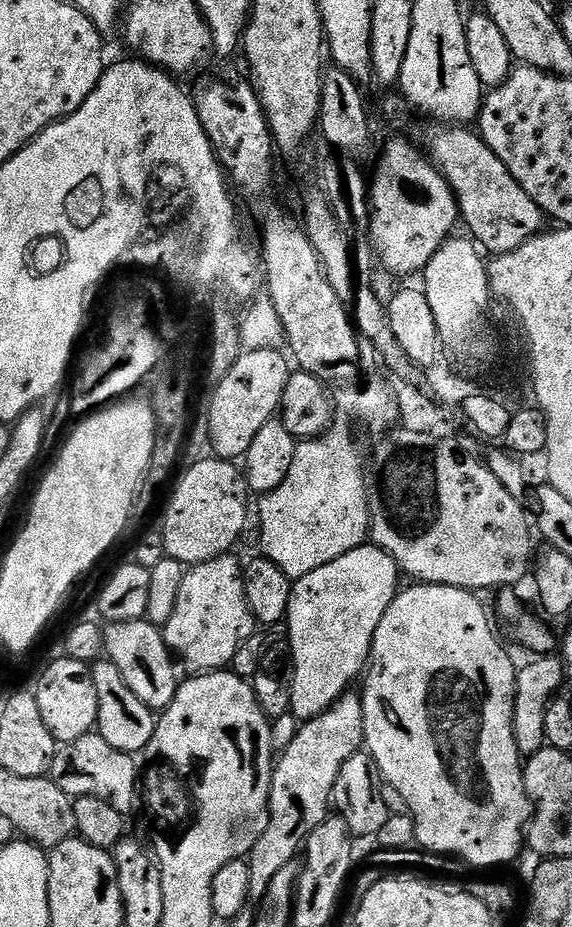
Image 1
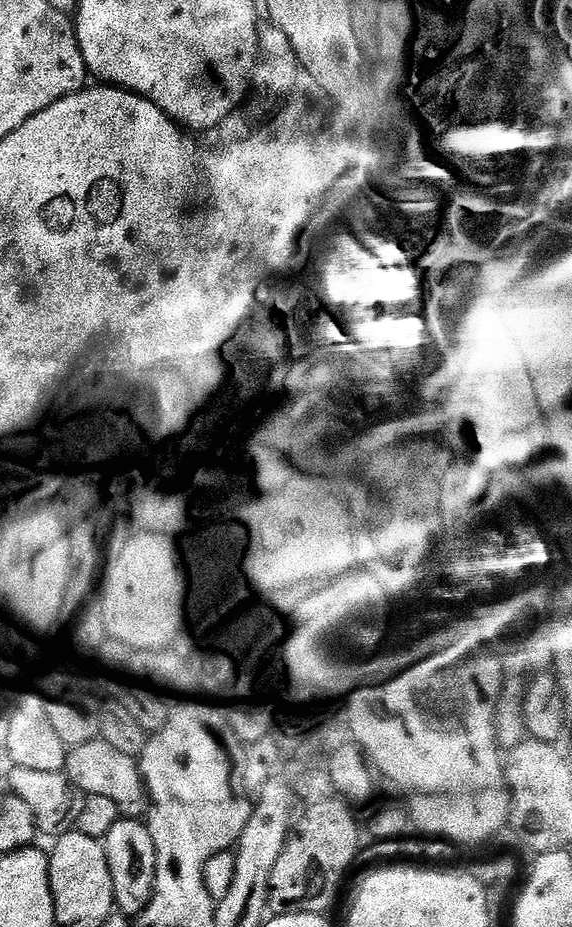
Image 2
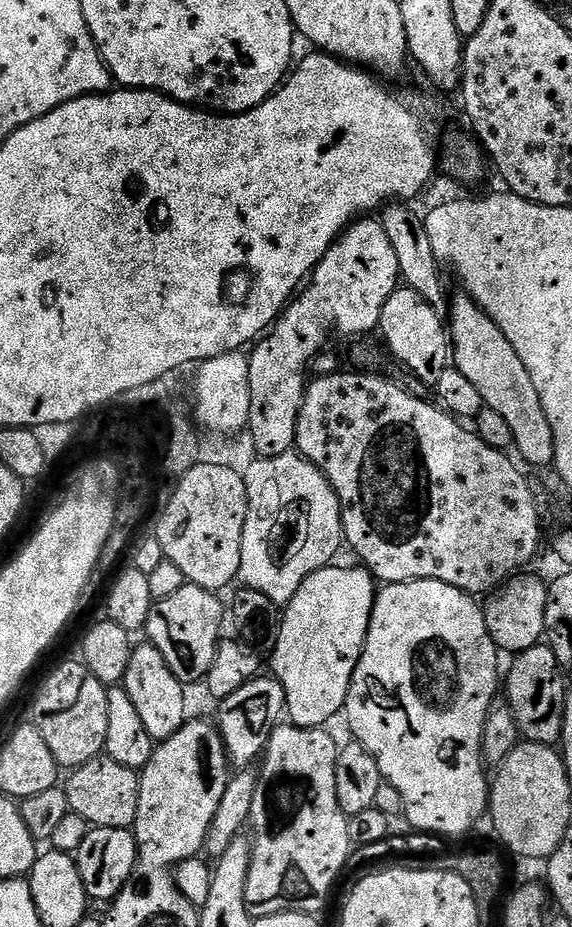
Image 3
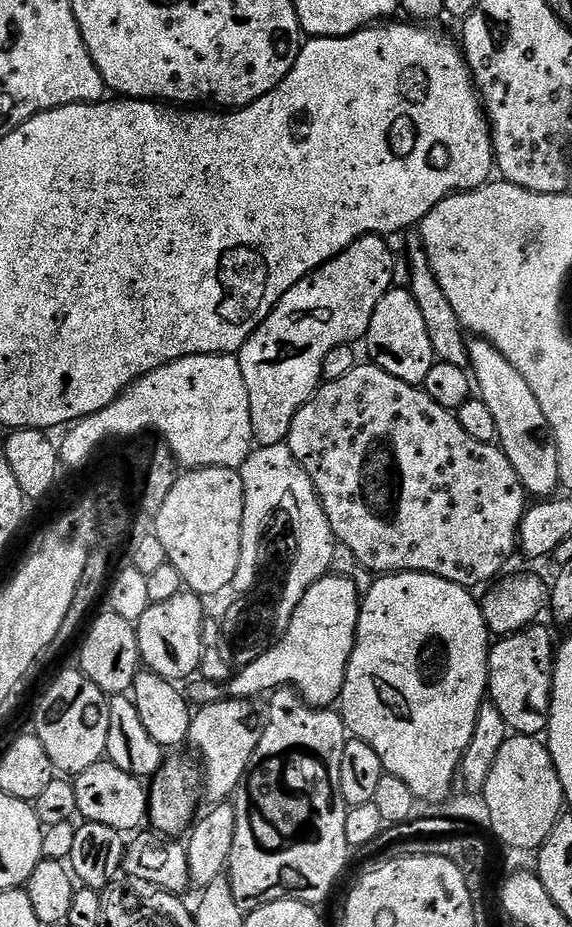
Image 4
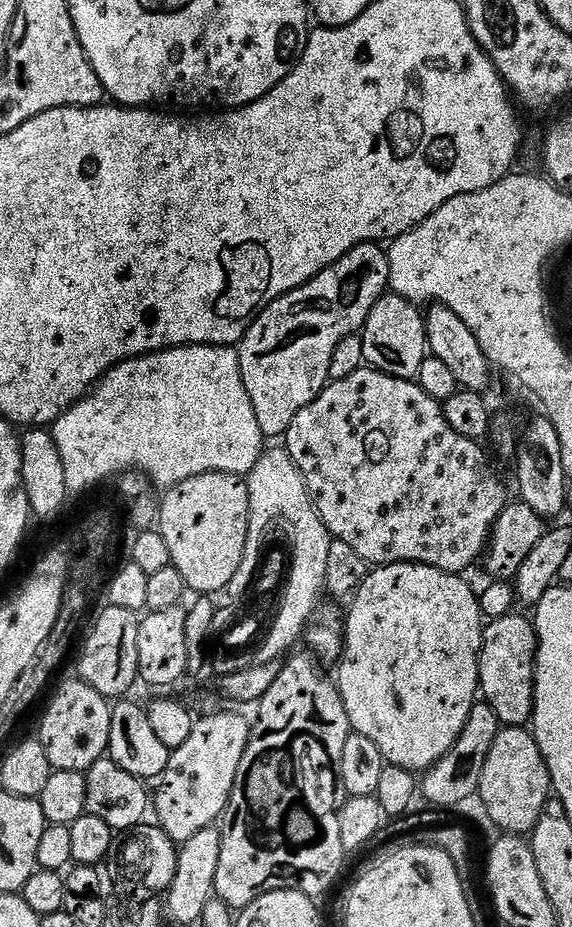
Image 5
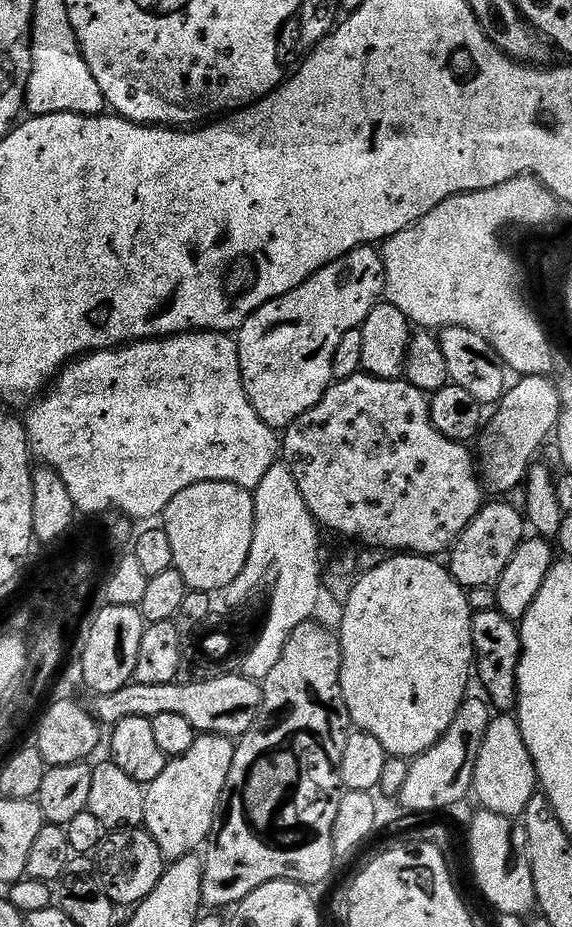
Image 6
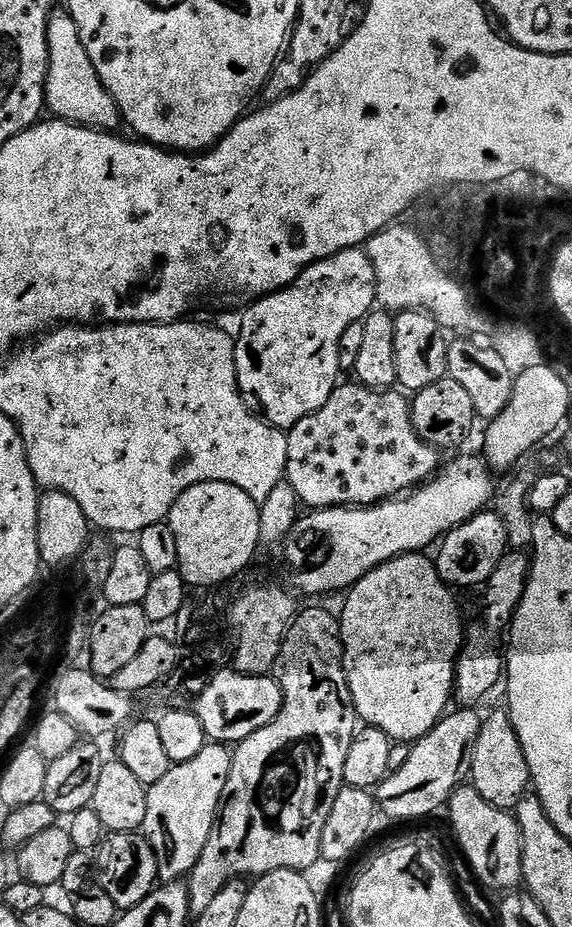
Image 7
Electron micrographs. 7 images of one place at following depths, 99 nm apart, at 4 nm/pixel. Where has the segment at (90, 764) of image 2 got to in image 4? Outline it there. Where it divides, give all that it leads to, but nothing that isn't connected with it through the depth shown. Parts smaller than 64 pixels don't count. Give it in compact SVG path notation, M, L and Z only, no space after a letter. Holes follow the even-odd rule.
M105 758L74 778L77 794L77 813L81 821L101 829L113 828L116 832L135 833L140 823L148 820L148 788L139 776L132 776L126 770L114 766Z

